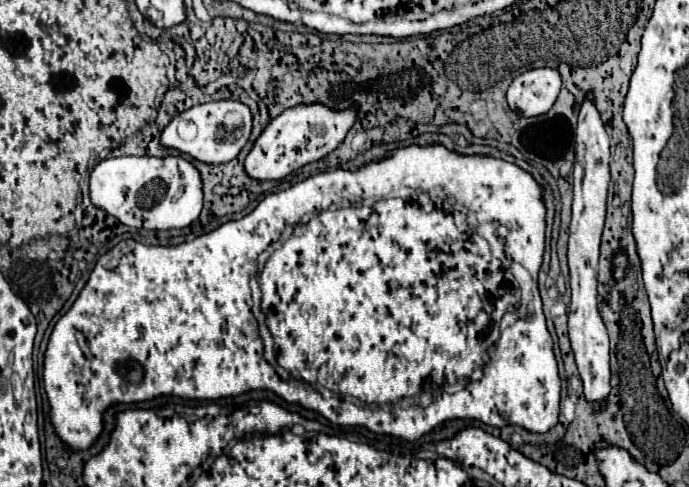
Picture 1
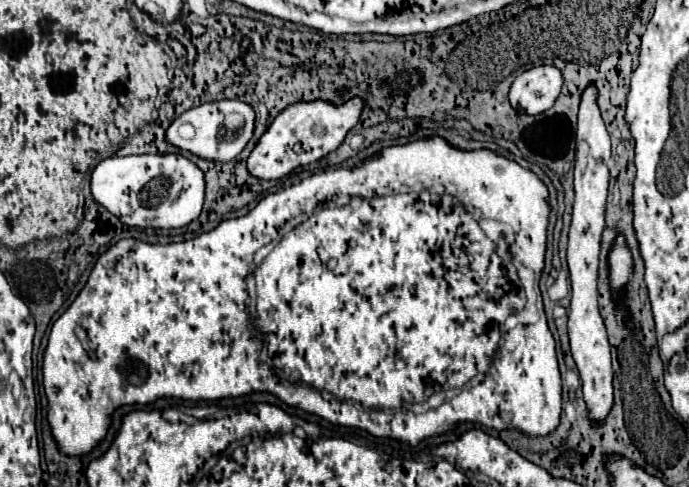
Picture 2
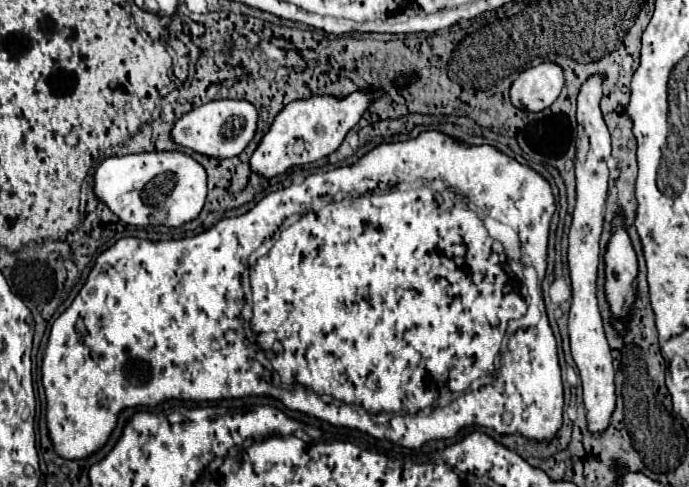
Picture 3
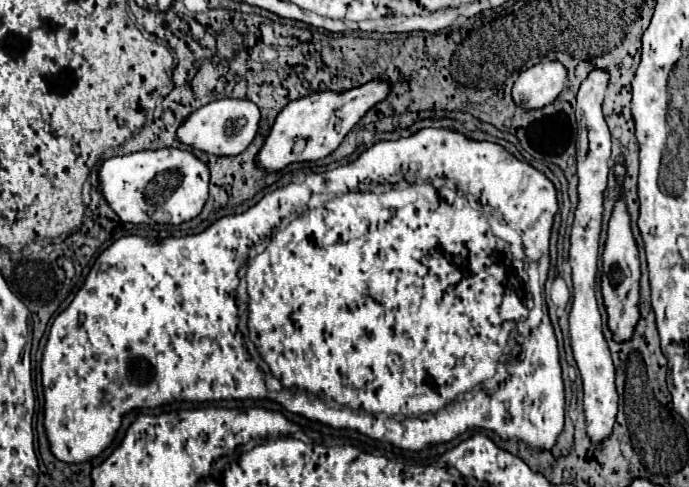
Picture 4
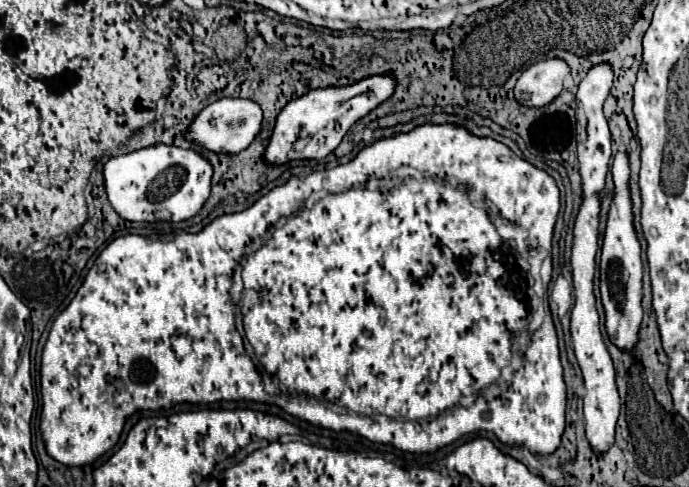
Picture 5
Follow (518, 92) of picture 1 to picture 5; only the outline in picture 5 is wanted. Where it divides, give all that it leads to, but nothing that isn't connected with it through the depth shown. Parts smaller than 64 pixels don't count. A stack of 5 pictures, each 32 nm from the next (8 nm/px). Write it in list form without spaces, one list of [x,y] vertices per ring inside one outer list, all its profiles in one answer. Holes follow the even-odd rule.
[[[544,60],[522,72],[514,86],[514,98],[518,104],[526,106],[546,106],[564,88],[564,78],[568,76],[568,64],[564,60]]]

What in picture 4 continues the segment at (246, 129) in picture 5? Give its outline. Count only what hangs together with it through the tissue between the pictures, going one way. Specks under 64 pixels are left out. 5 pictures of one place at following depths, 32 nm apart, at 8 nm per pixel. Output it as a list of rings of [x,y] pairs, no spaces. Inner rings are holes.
[[[222,98],[214,100],[198,110],[194,110],[176,130],[176,138],[196,150],[202,150],[206,154],[214,156],[236,156],[254,140],[258,132],[260,122],[260,110],[250,100],[234,100],[234,98]]]

